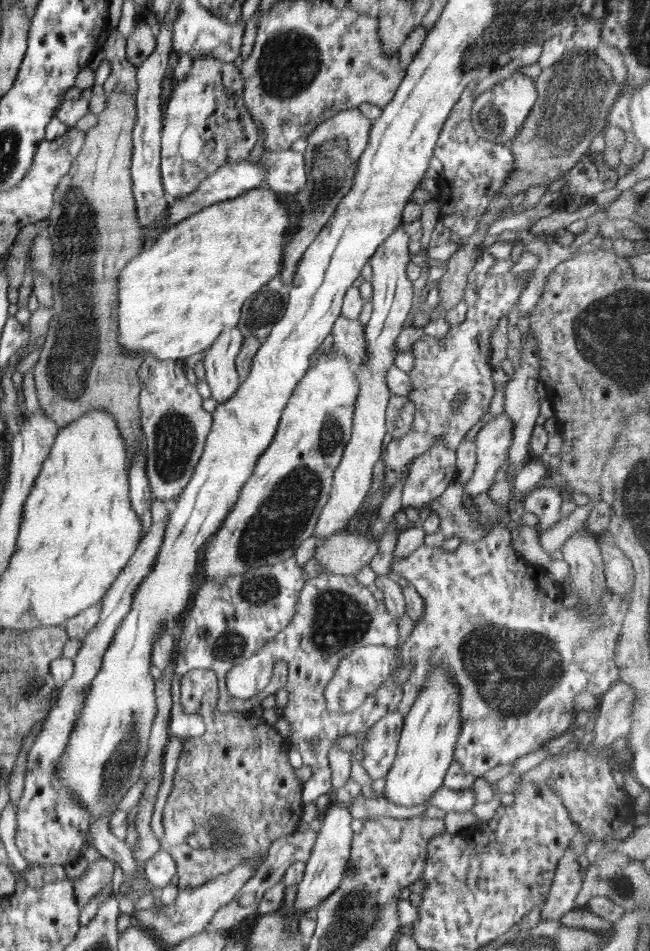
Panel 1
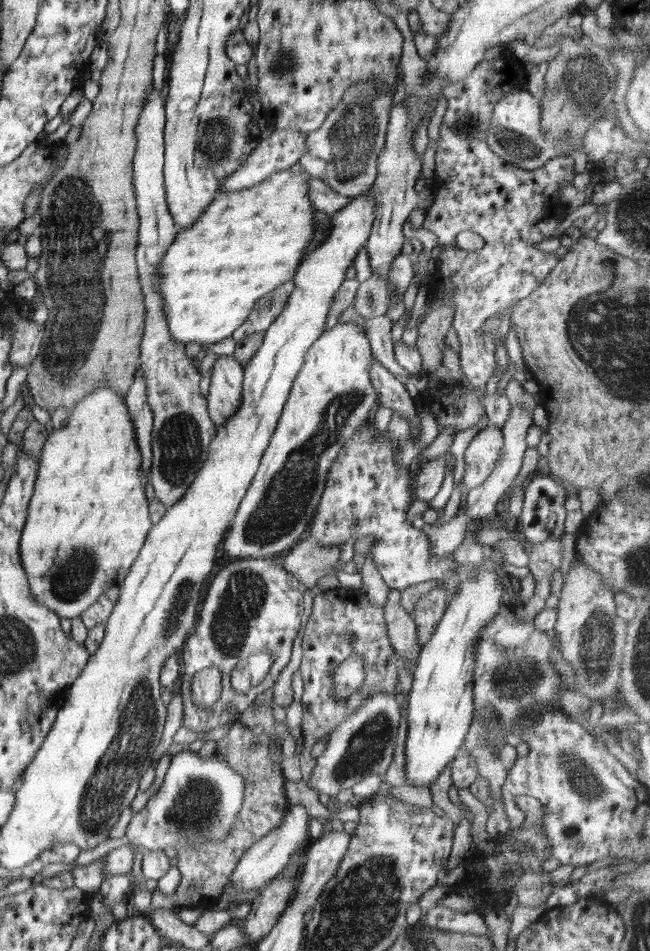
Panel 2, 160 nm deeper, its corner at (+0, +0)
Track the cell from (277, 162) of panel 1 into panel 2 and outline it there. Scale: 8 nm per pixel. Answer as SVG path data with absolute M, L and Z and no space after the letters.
M300 163L293 164L290 169L294 169L297 173L304 173L307 176L310 200L316 206L315 208L327 214L328 217L332 218L332 215L336 215L341 208L344 208L353 199L353 197L344 196L338 191L332 192L324 181L312 177Z

